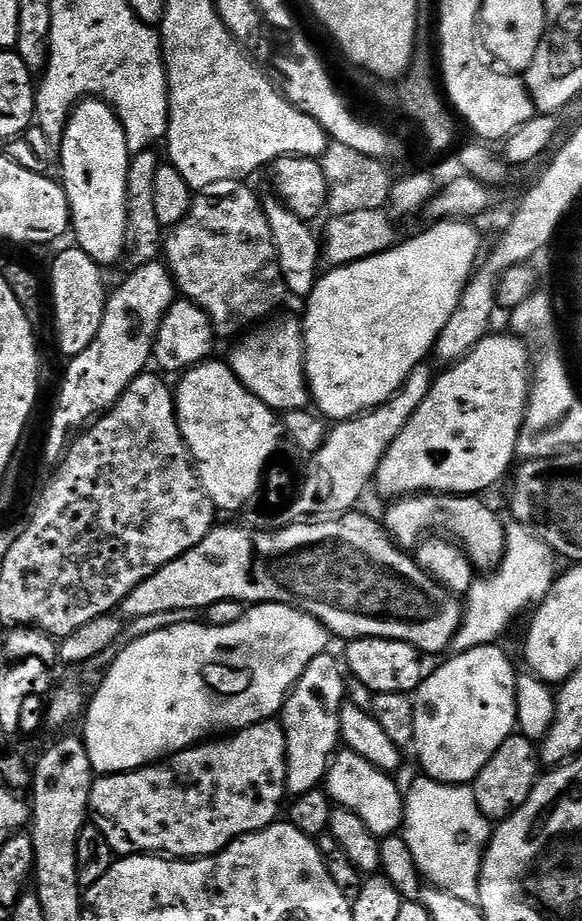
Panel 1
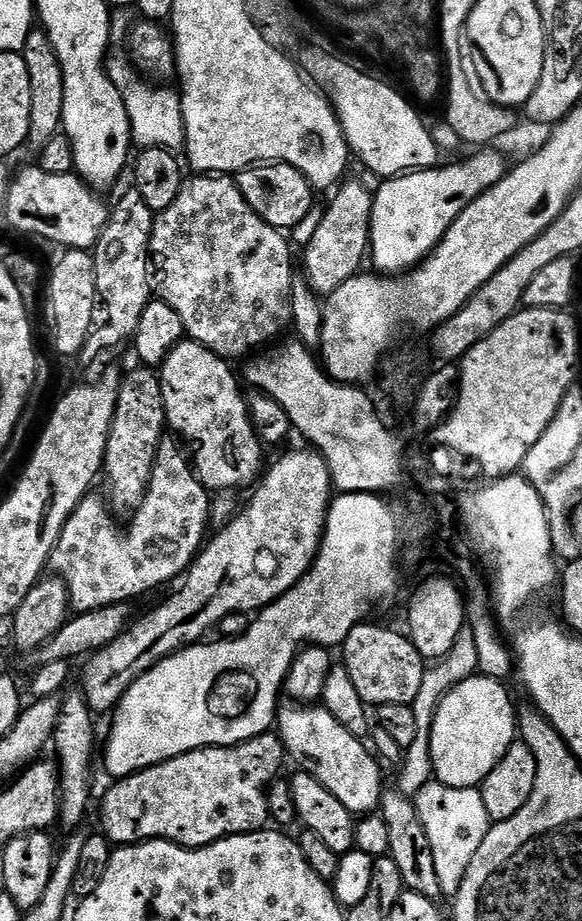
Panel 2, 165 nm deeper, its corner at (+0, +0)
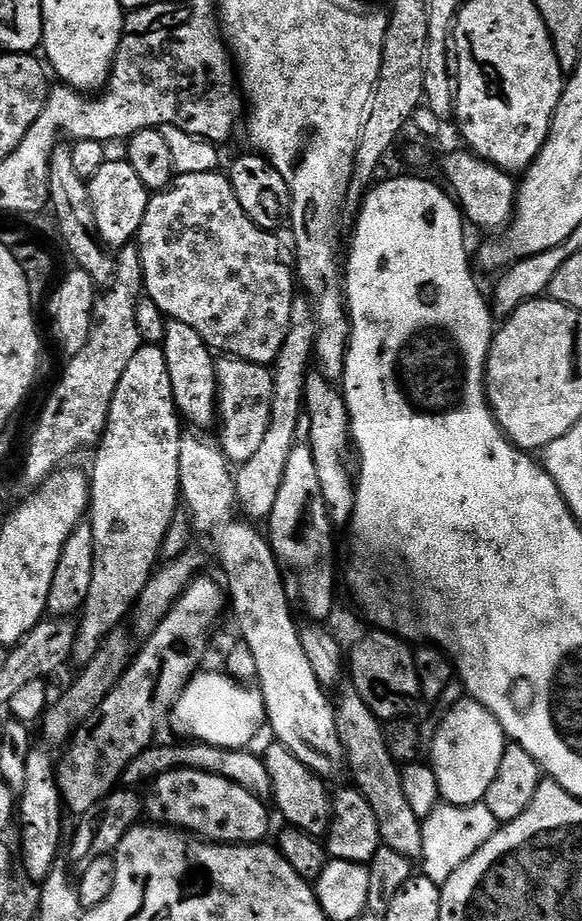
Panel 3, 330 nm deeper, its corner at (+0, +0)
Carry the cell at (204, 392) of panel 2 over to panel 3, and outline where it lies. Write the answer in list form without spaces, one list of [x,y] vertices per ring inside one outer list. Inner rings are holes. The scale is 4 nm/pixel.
[[[168,320],[164,330],[162,345],[166,354],[166,366],[170,366],[170,382],[174,386],[176,410],[185,421],[188,420],[193,429],[208,430],[218,420],[216,411],[216,367],[214,352],[208,343],[198,334],[198,330],[190,330],[186,322]]]

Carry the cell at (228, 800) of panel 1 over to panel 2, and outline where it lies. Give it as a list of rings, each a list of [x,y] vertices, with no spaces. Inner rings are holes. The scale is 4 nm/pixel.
[[[265,734],[241,744],[232,744],[229,748],[199,748],[117,779],[113,783],[116,785],[105,794],[100,804],[103,835],[116,846],[142,844],[146,840],[168,840],[181,848],[204,848],[225,836],[259,832],[270,820],[268,786],[281,775],[280,767],[284,760],[286,753],[279,735]]]

